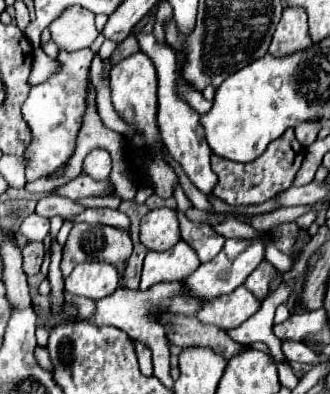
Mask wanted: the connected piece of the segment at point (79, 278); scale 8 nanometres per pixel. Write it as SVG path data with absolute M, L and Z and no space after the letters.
M80 262L64 280L64 284L74 296L100 300L118 288L118 280L118 270L108 262Z

